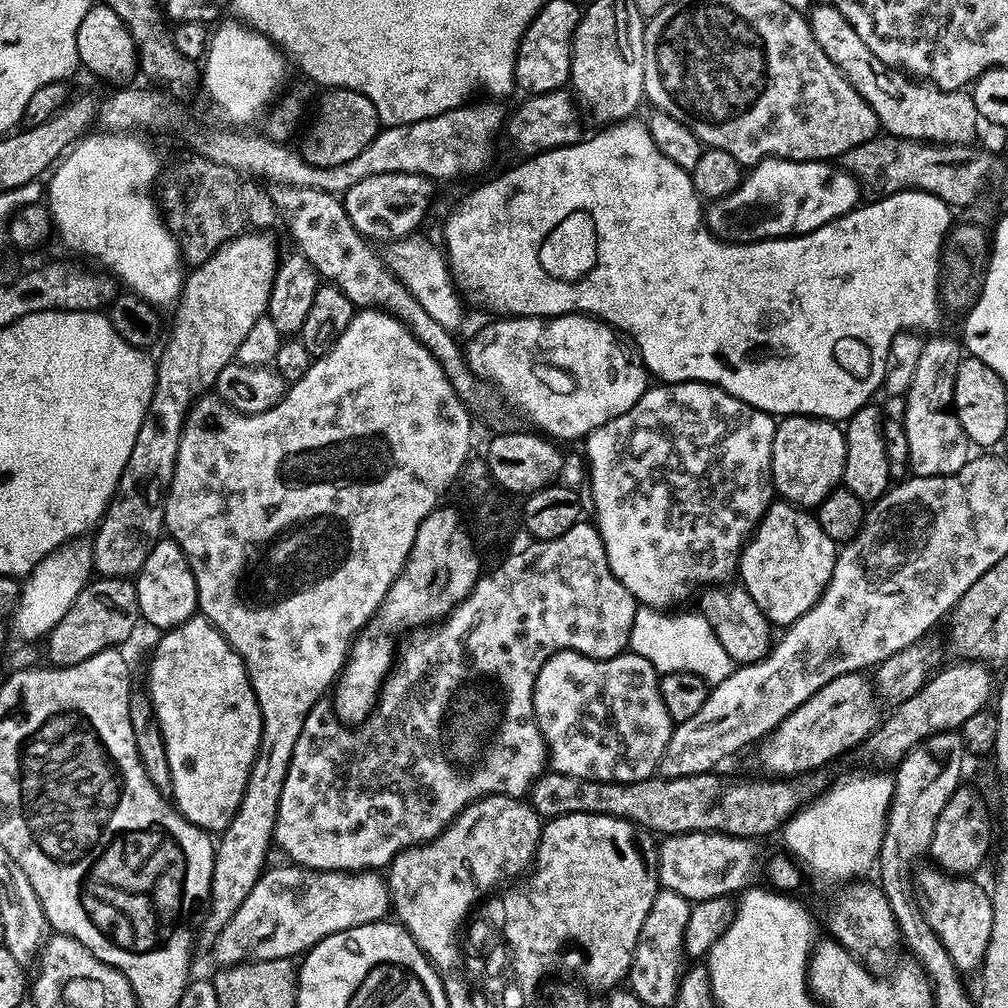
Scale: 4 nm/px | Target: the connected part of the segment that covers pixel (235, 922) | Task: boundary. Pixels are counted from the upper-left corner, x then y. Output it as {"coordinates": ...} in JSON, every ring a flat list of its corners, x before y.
{"coordinates":[[269,867,254,890,246,894,246,902,234,910,234,918,216,935,217,965,296,958,330,934,374,924,389,915,392,898,388,881,379,871,319,872,313,868,287,867]]}

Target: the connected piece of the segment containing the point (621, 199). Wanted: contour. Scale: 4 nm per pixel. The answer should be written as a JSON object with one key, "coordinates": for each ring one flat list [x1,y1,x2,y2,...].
{"coordinates":[[629,118,626,120,617,120,616,123,610,124,599,129,601,132,597,136,589,138,581,138,577,144,568,144,565,148,552,148,548,152,538,152,535,156,521,159,521,164,517,168,512,168,509,172,504,172,501,176,496,176,493,180,485,182,481,188,476,188,448,218,448,225,444,228,444,240,448,243,446,247,446,260,450,265,452,279,459,291,462,293,463,299,469,305,485,304,490,311,496,312,492,314,503,314,505,317,513,316,565,316,571,312,579,312,581,316,595,316,598,320,603,320,605,324,612,325,617,333,625,334,634,343,640,347,639,359,642,361,645,369,653,377,656,376,657,381,664,384,686,384,695,382,698,384,712,384,722,391,730,393,734,398,738,398,742,402,746,402,751,408,757,408,763,412,767,412,773,418,783,418,785,416,819,416,822,420,831,420,833,422,847,421,849,416,853,416,859,408,865,407,869,403,868,400,877,391,881,391,884,382,884,373,887,370,888,348,891,346,891,339,896,334,905,330,923,330,922,328,936,328,940,324,940,308,942,309,941,287,942,287,942,249,946,244,946,237,949,235,950,229,953,227,954,215,953,209,942,198,938,198,929,192,918,192,909,190,907,192,896,192,892,196,881,196,873,199,873,204,867,202,861,203,859,206,847,212,844,216,839,216,836,220,831,220,829,224,822,225,821,228,815,228,813,232,805,232,803,236,785,236,775,240,753,240,751,244,737,244,722,240,718,236,712,235,712,231,708,229,706,223,706,212,702,207,700,195,694,190,690,172,683,169,682,166,676,165,666,155,662,154,658,146,655,145,654,138,651,137,647,123,640,118]]}

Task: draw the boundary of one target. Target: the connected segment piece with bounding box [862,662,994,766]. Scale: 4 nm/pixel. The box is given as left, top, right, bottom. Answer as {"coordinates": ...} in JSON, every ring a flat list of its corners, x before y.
{"coordinates":[[984,662,959,663,952,665,949,663,941,667,929,677,927,683,922,686,922,690,918,690,918,694,899,701,893,707,896,709,885,720,883,717,879,727,868,735,868,739,862,745,862,752,876,763,873,765,898,765,912,748,918,746,931,734,960,730,971,715,978,714,986,708,994,696,992,676,988,673,989,665]]}

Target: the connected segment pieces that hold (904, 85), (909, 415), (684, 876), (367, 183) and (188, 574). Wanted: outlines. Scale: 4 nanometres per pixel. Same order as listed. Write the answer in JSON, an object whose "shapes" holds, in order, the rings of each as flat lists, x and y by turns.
{"shapes":[[[820,2,817,8,816,6,817,4,807,13,807,18,818,46,822,46,826,58,834,62,834,66,848,79,850,86,854,86,854,90,868,103,870,110,874,110,881,129,887,135,900,136,904,140,922,140,933,144,972,144,975,141,978,117,972,97,967,91,947,92,941,88,933,88,927,82,917,82,909,73,901,69,891,68,886,62,877,58,874,50,870,50,870,46,862,42,862,38,858,38,850,22,842,18,837,8,830,6,827,2]],[[936,336,928,338,924,343,923,353,920,355,916,374,908,391,904,402,906,408,902,413,904,421,904,433,907,436,908,462,911,473,920,477,948,476,956,473,965,465,972,454,972,443,968,435,958,421,955,411,952,411,953,405,953,384,956,381,957,368,962,359,962,346,956,339]],[[684,832,665,835,660,842,656,864,654,860,659,887,682,894,689,902,733,895,747,889,751,883,749,880,758,860,757,843,753,839,720,832]],[[376,174,355,183,342,199,347,216,365,239,390,242,405,239,417,231,432,202,434,187,431,177,420,174]],[[162,538,146,554,140,571,134,577,141,621,153,624,159,630,177,628,192,619,198,612,198,586,188,555,170,538]]]}

